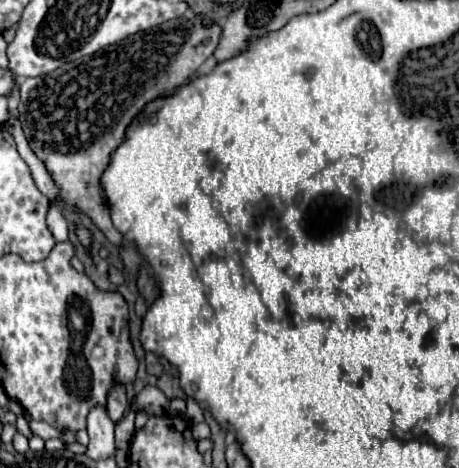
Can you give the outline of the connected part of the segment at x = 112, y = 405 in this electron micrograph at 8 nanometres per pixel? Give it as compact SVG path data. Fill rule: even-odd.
M118 384L110 394L108 394L108 416L112 418L112 422L118 422L122 420L128 404L126 404L126 390L124 390L124 384ZM116 412L116 414L114 414Z

